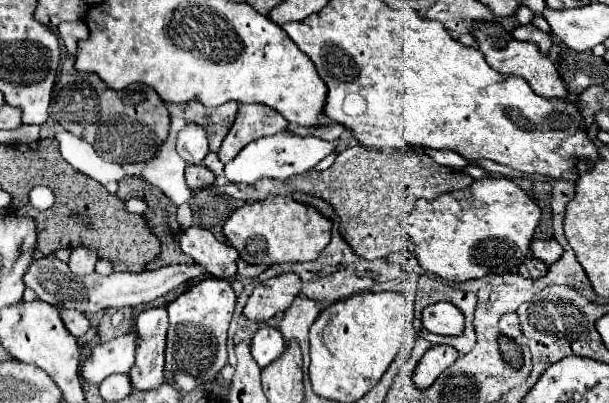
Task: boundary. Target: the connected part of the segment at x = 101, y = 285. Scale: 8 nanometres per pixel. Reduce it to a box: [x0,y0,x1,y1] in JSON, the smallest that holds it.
[27,255,207,313]

